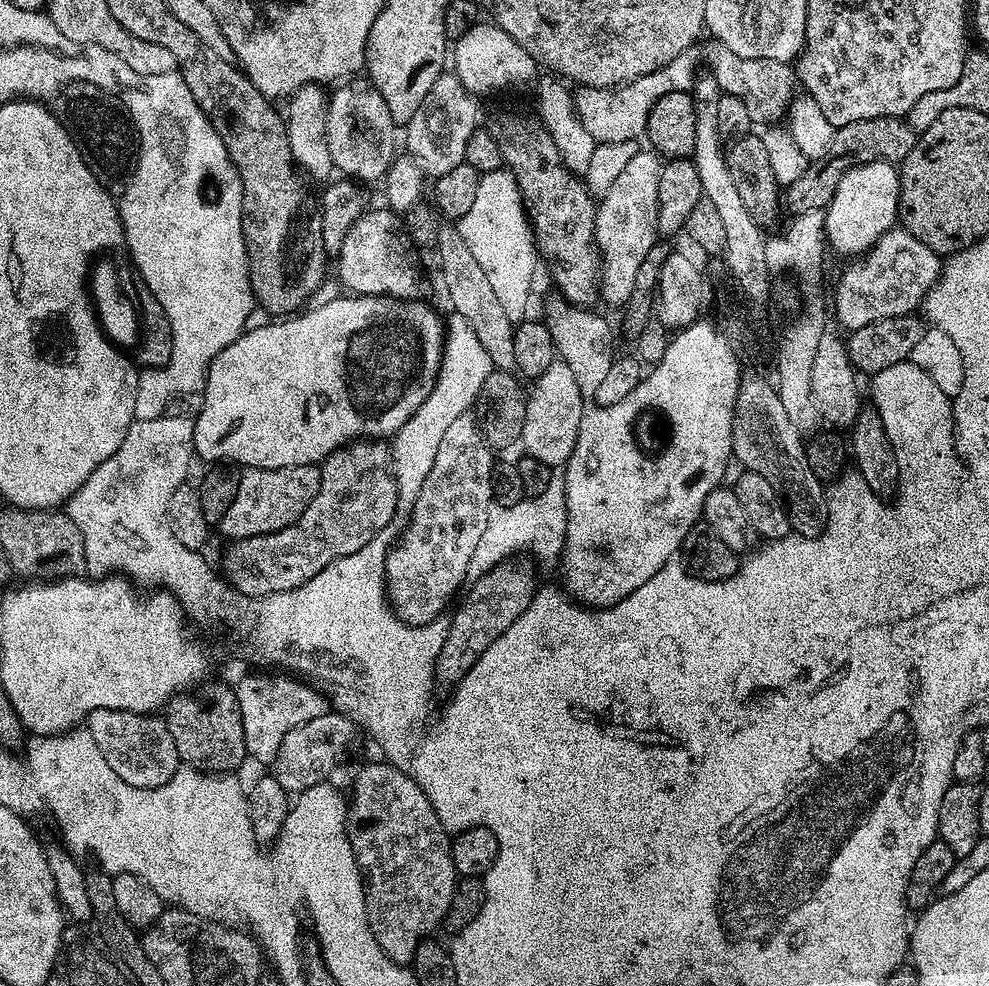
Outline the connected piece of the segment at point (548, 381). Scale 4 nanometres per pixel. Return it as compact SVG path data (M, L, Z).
M557 362L546 370L546 374L535 377L536 384L527 393L526 422L522 426L519 443L529 457L538 462L546 462L553 470L567 464L574 446L578 442L578 426L586 405L578 390L573 371L563 362Z

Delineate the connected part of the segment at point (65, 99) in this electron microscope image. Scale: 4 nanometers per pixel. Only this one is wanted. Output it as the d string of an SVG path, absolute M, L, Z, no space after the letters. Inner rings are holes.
M75 80L56 93L54 111L74 146L78 146L82 162L90 166L90 174L94 174L108 192L123 193L134 174L138 141L128 109L106 90L90 82Z

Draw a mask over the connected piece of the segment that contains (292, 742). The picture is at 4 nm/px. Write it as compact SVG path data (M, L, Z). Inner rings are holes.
M329 710L318 718L310 718L310 722L294 726L286 738L282 738L282 746L278 746L278 754L270 765L271 775L289 794L299 794L310 790L310 786L318 786L327 781L327 776L336 768L336 763L348 752L352 739L356 736L357 725L351 716L343 716L340 712Z

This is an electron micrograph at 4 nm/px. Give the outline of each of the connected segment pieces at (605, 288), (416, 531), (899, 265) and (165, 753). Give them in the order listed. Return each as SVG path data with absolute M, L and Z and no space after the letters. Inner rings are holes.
M641 150L630 158L630 162L618 174L618 178L599 197L596 206L596 247L600 249L600 294L603 303L623 306L628 303L634 290L634 277L638 275L638 266L642 266L642 258L650 254L652 247L658 242L656 223L658 222L658 178L662 160L651 150Z
M471 411L464 412L462 418L446 426L446 434L442 434L442 443L438 445L438 455L434 458L434 466L430 466L430 474L426 474L422 490L418 490L415 500L411 501L412 513L408 516L408 525L400 541L389 547L384 563L384 591L388 593L393 613L403 624L428 624L437 619L443 613L440 611L448 599L452 595L455 597L465 587L470 558L474 558L474 550L486 530L488 511L493 506L490 494L490 474L494 463L492 456L493 449L485 442Z
M899 226L878 238L873 248L849 264L852 265L836 284L836 320L847 330L870 326L870 322L882 318L915 313L942 275L942 257Z
M94 710L86 721L89 734L102 750L102 758L106 758L106 766L135 788L157 788L166 782L181 767L182 761L174 746L174 738L170 738L168 724L156 714L147 712L127 712L126 710Z

